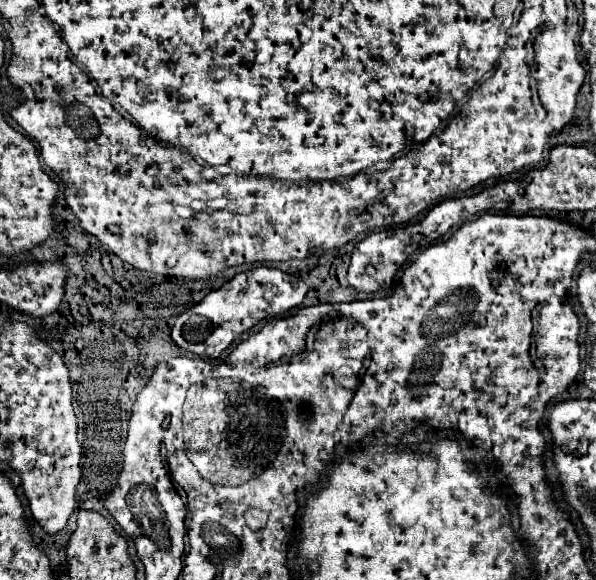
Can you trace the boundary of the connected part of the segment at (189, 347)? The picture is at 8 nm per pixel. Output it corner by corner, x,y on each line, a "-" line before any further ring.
255,268
237,274
223,288
209,292
199,304
185,310
171,328
171,338
175,344
187,352
207,358
219,358
219,354
245,330
251,330
261,320
285,314
287,310
299,306
309,292
301,278
285,274
277,268

